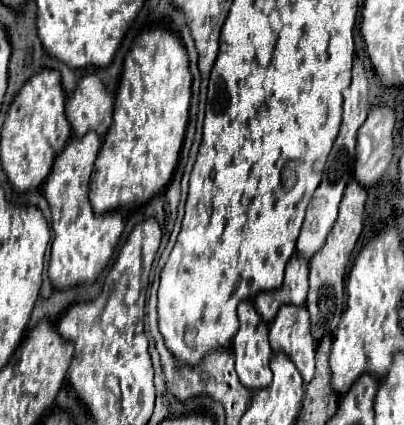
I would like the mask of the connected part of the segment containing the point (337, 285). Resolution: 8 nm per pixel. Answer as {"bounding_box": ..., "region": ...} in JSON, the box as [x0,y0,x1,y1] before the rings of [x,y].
{"bounding_box":[306,180,366,340],"region":[[[352,180],[346,186],[344,198],[340,202],[338,220],[326,238],[326,244],[320,252],[314,254],[314,260],[310,260],[310,290],[306,308],[310,312],[312,322],[312,336],[316,340],[322,340],[322,336],[332,336],[336,332],[338,320],[344,312],[344,278],[346,278],[346,266],[350,262],[350,254],[360,238],[362,232],[362,218],[364,218],[364,202],[366,202],[366,188],[362,188],[356,180]]]}

